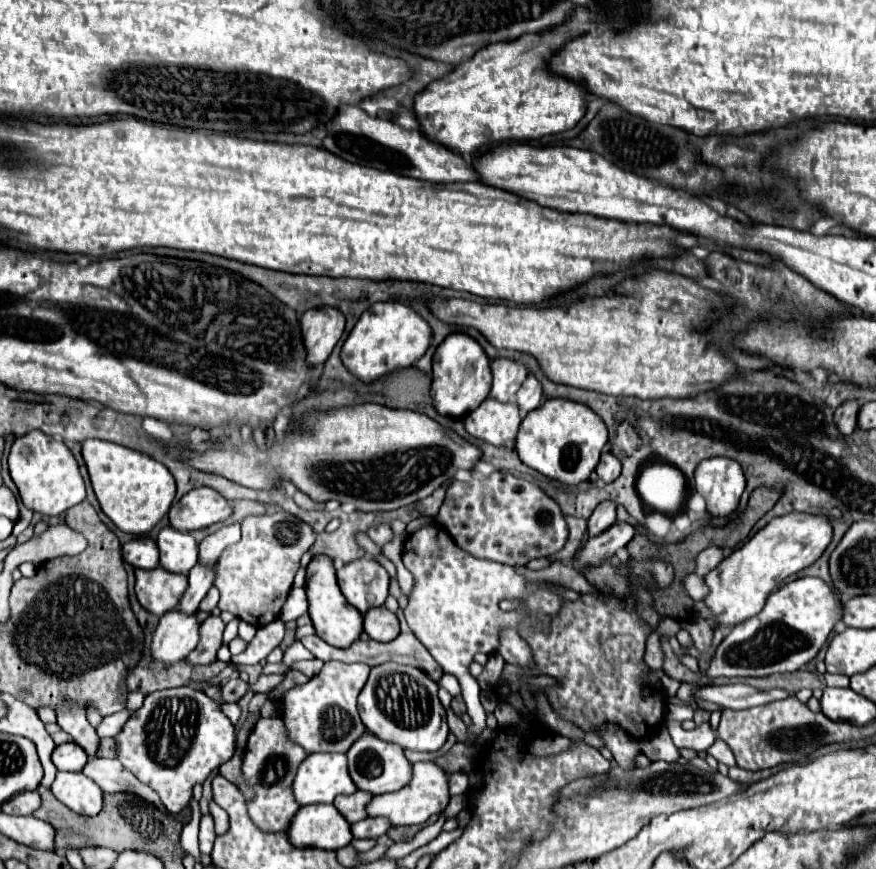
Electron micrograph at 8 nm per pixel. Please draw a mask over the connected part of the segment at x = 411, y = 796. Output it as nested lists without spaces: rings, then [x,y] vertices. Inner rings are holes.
[[[417,762],[413,764],[413,778],[405,788],[373,796],[373,800],[369,802],[369,816],[385,816],[393,822],[393,826],[423,824],[433,814],[441,814],[447,808],[447,804],[449,804],[449,782],[445,772],[433,762]]]

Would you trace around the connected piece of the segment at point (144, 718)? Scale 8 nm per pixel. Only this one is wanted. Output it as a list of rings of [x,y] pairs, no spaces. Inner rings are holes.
[[[181,686],[181,688],[169,688],[169,690],[157,690],[145,696],[143,706],[127,720],[125,728],[115,736],[119,752],[117,758],[121,764],[131,770],[143,784],[151,786],[169,812],[181,812],[189,806],[189,800],[193,796],[193,786],[203,784],[207,776],[219,768],[223,762],[227,762],[235,752],[235,726],[229,722],[229,718],[221,712],[221,704],[213,698],[209,698],[205,692]]]

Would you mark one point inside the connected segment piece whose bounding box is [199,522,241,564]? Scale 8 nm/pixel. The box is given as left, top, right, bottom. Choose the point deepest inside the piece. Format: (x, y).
(210, 549)

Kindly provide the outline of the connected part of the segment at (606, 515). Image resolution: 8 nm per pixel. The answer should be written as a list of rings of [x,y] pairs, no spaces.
[[[611,500],[601,502],[593,510],[591,518],[587,520],[587,532],[589,532],[589,536],[597,536],[597,534],[605,532],[615,522],[615,510],[617,510],[615,502],[611,502]]]

